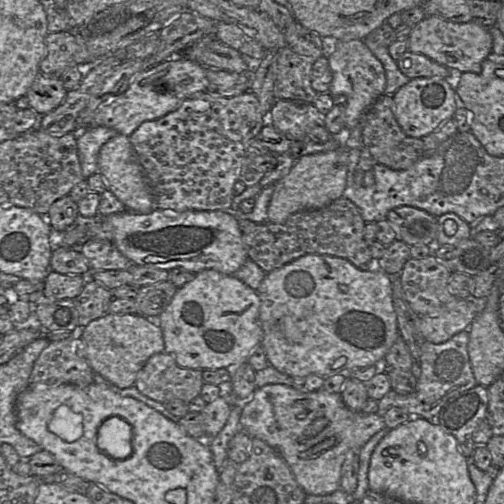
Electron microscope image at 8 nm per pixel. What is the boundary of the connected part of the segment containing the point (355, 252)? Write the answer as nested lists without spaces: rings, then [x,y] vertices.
[[[340,197],[323,208],[296,212],[280,224],[258,223],[253,231],[243,233],[242,240],[248,258],[266,273],[307,254],[344,258],[362,271],[380,270],[364,241],[365,225],[356,205]]]

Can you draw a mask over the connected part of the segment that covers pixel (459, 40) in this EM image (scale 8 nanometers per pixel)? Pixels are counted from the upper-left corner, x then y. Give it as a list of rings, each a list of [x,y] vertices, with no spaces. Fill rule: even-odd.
[[[426,16],[412,26],[408,51],[423,54],[448,69],[480,73],[482,62],[492,52],[492,36],[487,28],[475,22],[455,23],[438,16]]]

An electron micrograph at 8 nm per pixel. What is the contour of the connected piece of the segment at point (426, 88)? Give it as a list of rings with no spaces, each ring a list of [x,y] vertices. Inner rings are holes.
[[[441,77],[410,79],[392,97],[392,112],[402,131],[412,138],[423,138],[434,132],[454,116],[456,110],[455,90]]]

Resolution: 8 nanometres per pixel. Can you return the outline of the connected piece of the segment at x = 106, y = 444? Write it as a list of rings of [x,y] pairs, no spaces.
[[[119,416],[106,419],[98,429],[98,449],[112,459],[126,459],[132,454],[132,427]]]

